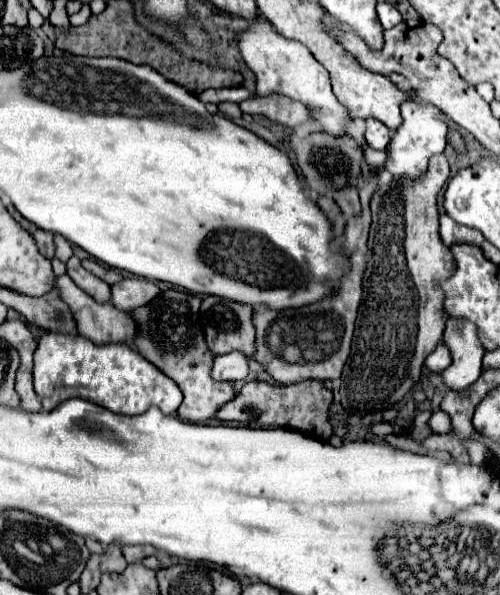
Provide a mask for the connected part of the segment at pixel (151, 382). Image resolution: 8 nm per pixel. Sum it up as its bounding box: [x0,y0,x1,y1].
[34,332,182,416]

